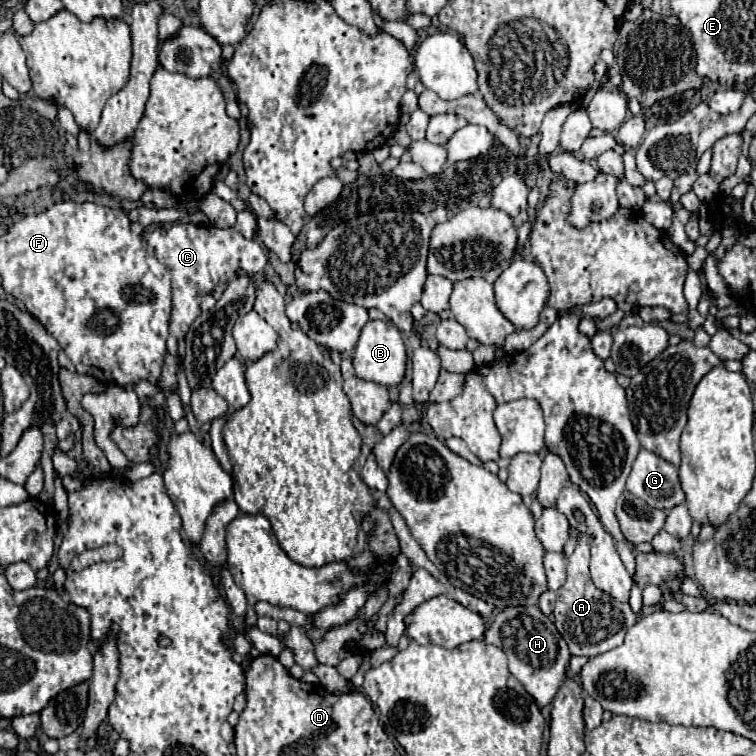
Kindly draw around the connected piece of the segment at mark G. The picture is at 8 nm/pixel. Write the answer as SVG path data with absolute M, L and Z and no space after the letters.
M644 448L634 460L626 488L652 508L660 510L670 510L686 500L678 480L678 468Z

